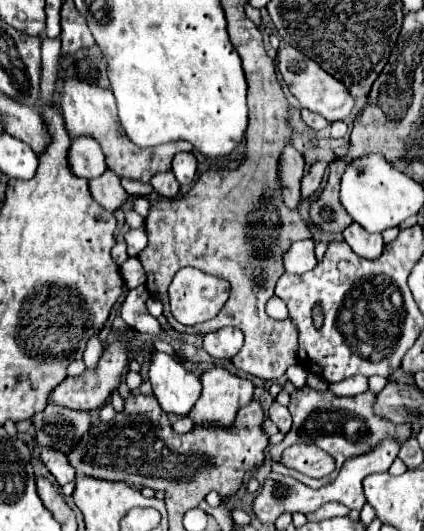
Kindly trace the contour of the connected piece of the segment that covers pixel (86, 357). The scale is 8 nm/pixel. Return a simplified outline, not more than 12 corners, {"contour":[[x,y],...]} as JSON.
{"contour":[[99,334],[89,338],[83,362],[87,368],[95,366],[103,346]]}

